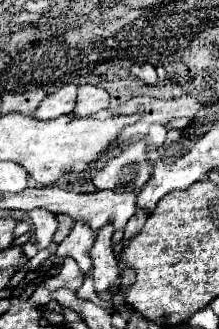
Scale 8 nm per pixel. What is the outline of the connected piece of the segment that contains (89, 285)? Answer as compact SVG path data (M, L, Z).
M87 274L87 276L85 276L85 282L83 282L83 286L77 290L77 296L79 296L79 298L83 298L83 300L88 300L96 305L100 305L107 310L112 310L113 308L113 305L103 301L101 298L99 298L99 296L97 296L97 294L95 294L91 274Z

